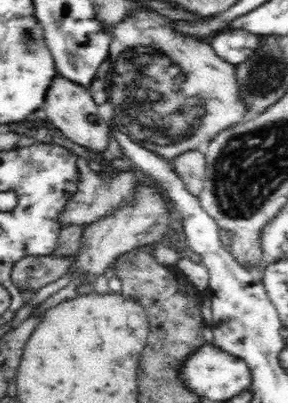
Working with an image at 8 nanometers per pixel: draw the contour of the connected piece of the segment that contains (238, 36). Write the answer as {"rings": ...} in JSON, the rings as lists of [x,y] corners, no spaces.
{"rings":[[[227,29],[216,33],[209,39],[209,44],[220,58],[235,66],[244,63],[256,49],[260,49],[264,42],[262,36],[246,30]]]}

